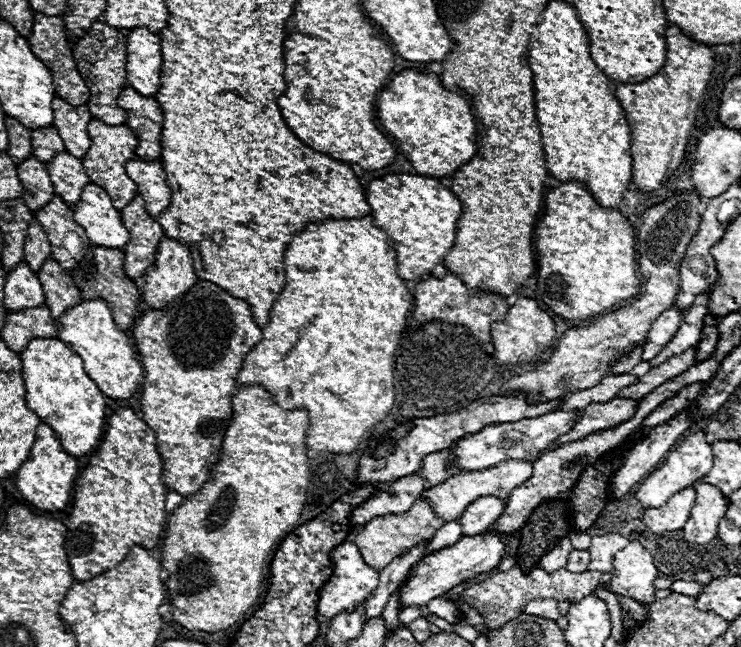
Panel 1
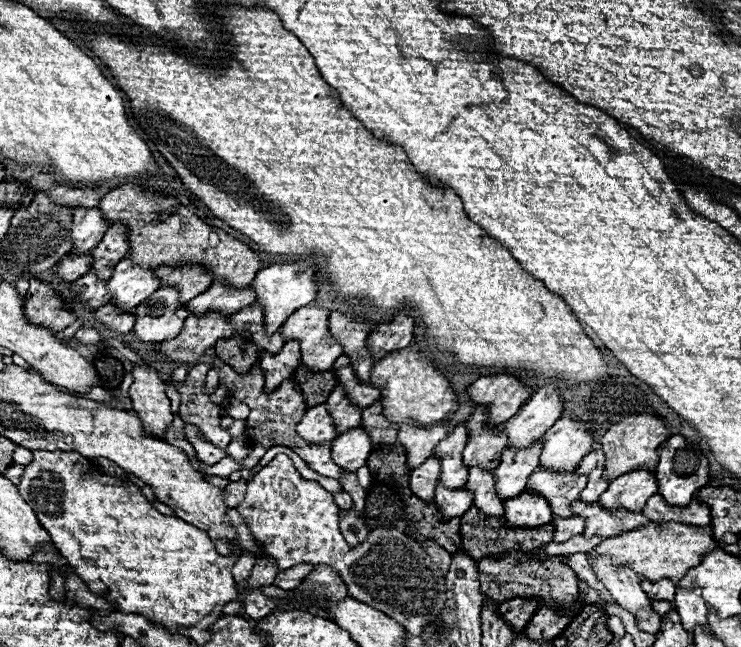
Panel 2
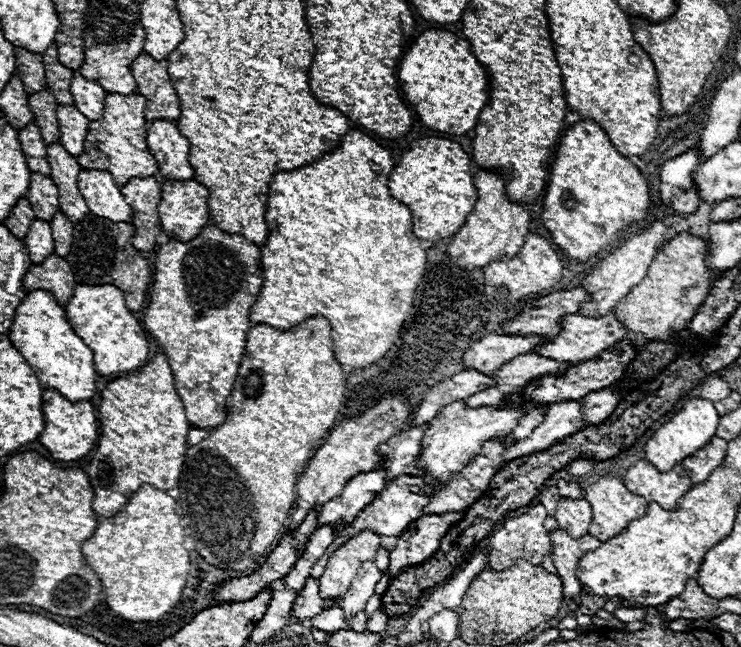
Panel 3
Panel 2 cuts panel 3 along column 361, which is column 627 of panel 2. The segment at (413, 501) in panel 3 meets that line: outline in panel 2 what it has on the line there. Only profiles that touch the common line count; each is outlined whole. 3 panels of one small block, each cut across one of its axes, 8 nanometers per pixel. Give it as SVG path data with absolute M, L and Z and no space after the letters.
M580 500L572 502L572 514L574 516L582 516L586 520L586 528L584 528L584 538L614 538L620 536L624 532L636 530L640 526L648 526L650 520L646 516L640 514L632 514L632 512L608 512L602 510L600 504L584 504Z

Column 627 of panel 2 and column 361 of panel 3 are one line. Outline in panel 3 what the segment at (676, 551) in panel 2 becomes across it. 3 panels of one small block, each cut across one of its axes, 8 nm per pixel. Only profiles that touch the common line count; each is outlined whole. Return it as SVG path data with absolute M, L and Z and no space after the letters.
M366 530L350 538L342 548L338 548L338 552L334 552L334 556L328 560L324 574L318 578L320 596L326 600L342 600L358 568L366 560L374 560L378 544L380 536Z

